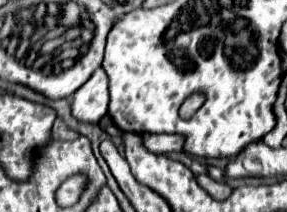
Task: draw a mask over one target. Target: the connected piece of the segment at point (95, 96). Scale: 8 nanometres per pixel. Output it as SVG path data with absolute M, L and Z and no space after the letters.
M103 68L95 70L93 76L73 94L71 116L79 122L99 124L107 114L109 96L107 96L107 74Z

